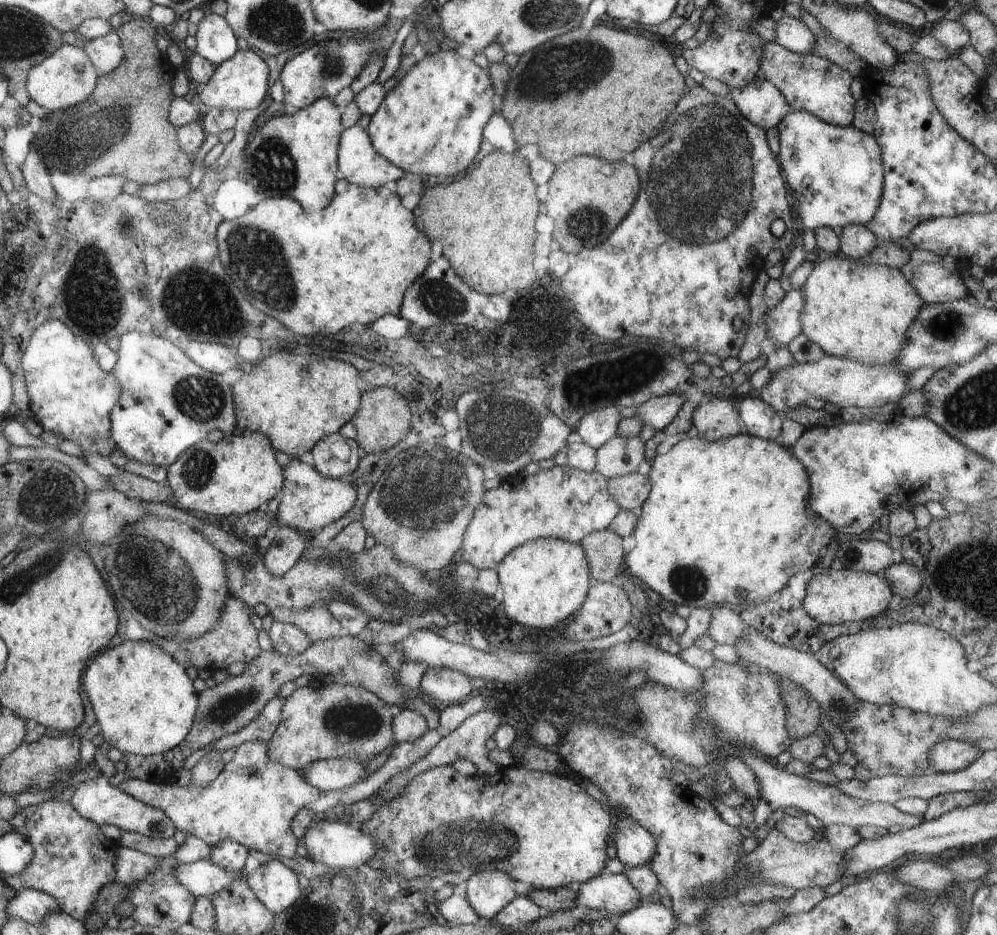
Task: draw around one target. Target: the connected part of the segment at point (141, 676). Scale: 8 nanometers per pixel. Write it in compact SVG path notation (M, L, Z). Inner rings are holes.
M153 640L122 641L110 650L98 653L86 667L82 688L91 705L104 740L123 753L159 755L177 747L188 736L199 709L194 684L182 663Z

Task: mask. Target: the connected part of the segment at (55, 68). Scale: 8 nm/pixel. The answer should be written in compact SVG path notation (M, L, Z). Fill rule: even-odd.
M64 43L29 72L28 91L36 104L48 110L66 110L84 102L97 88L100 73L83 48Z

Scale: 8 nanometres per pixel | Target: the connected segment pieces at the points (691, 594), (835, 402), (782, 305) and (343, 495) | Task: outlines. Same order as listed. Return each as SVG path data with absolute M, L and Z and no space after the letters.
M686 432L678 436L681 440L668 452L652 456L654 463L648 475L651 480L651 491L644 504L638 509L639 517L633 532L636 544L625 557L623 571L630 576L638 576L644 584L648 584L668 602L690 606L690 608L709 608L715 604L744 604L746 606L754 601L768 599L771 594L780 592L786 587L788 580L794 574L814 569L814 566L817 566L822 558L820 552L825 551L832 537L835 537L835 532L828 521L813 513L807 505L810 492L809 476L804 465L794 456L792 448L744 432L717 441L709 441L700 436L689 438Z
M825 354L818 362L794 363L771 372L770 381L757 391L757 395L782 414L801 406L835 411L848 406L859 406L868 411L887 402L898 401L904 394L909 374L900 373L898 365L867 365Z
M790 288L776 308L766 310L764 322L767 336L775 346L787 346L803 332L800 317L804 305L805 294L802 288Z
M292 459L284 469L284 488L282 488L276 516L280 526L293 526L298 530L315 535L326 525L342 520L345 514L357 504L357 487L353 482L328 478L300 459Z

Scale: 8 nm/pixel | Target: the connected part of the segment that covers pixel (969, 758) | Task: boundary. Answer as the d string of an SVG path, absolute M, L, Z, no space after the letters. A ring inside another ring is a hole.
M944 739L929 752L932 772L951 773L970 766L981 754L981 749L968 741Z

